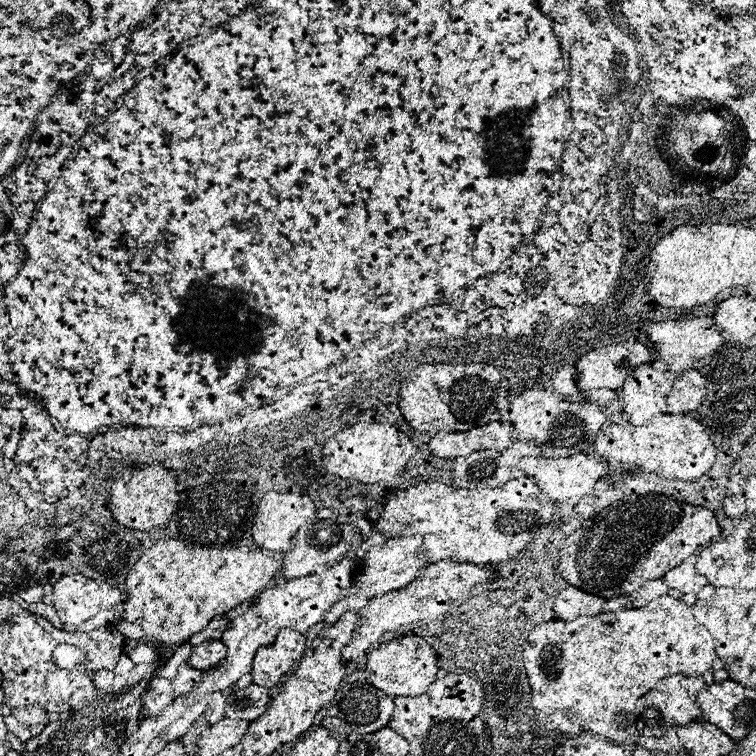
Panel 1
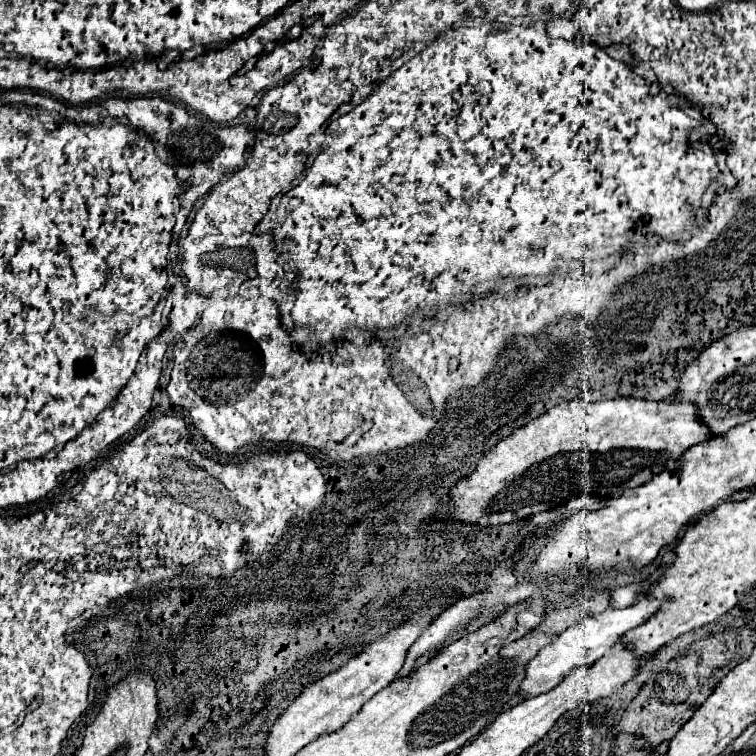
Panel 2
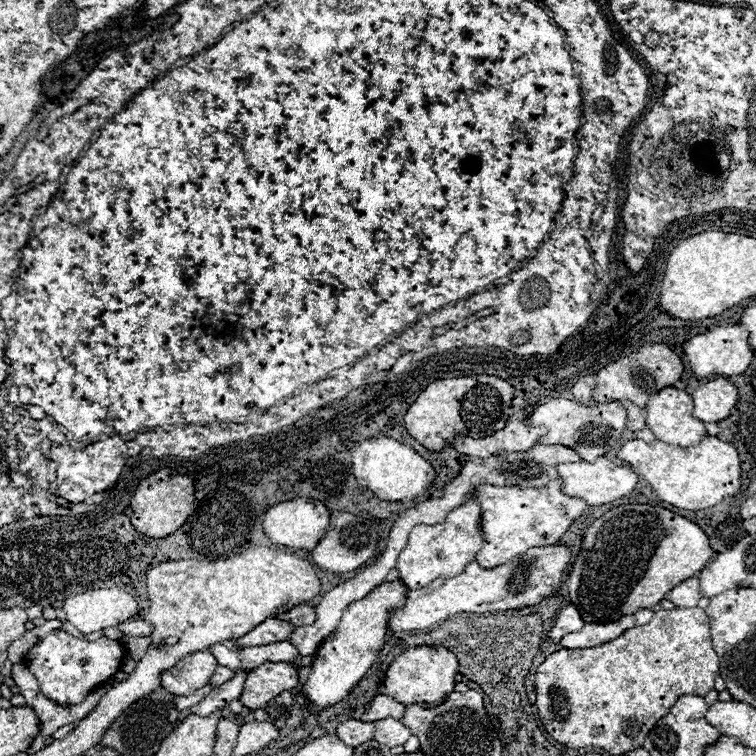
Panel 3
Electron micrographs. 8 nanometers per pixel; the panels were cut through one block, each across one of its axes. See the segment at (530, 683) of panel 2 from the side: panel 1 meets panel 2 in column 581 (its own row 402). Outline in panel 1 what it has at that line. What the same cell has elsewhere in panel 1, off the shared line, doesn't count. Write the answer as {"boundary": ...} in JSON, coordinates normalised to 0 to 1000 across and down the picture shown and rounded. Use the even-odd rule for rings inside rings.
{"boundary":[[[847,484],[839,497],[828,500],[817,526],[833,558],[849,563],[870,548],[881,548],[881,526],[889,516],[892,500],[884,492],[873,492],[865,484]]]}

